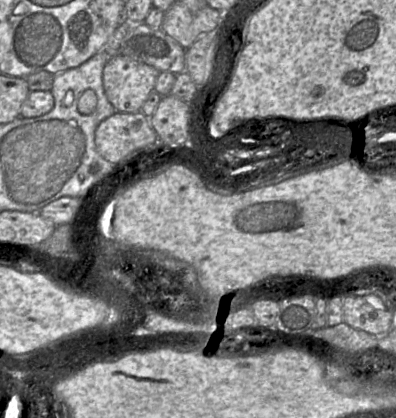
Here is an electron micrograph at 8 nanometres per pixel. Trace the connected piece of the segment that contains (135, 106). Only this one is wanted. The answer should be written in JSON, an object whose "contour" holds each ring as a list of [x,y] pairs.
{"contour":[[[130,57],[109,58],[103,69],[103,87],[117,112],[135,113],[154,90],[159,71]]]}

